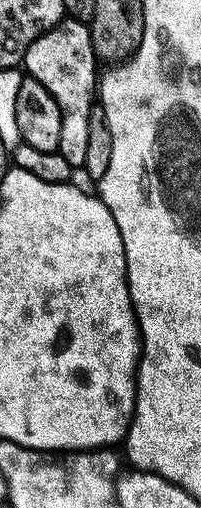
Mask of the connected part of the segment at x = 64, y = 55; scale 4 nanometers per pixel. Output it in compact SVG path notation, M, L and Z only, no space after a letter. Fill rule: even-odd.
M67 17L44 32L26 50L25 73L44 84L62 113L57 151L64 156L64 160L68 160L71 168L84 167L84 156L88 148L88 120L90 110L96 105L96 83L100 78L94 66L96 59L89 25L72 17Z

